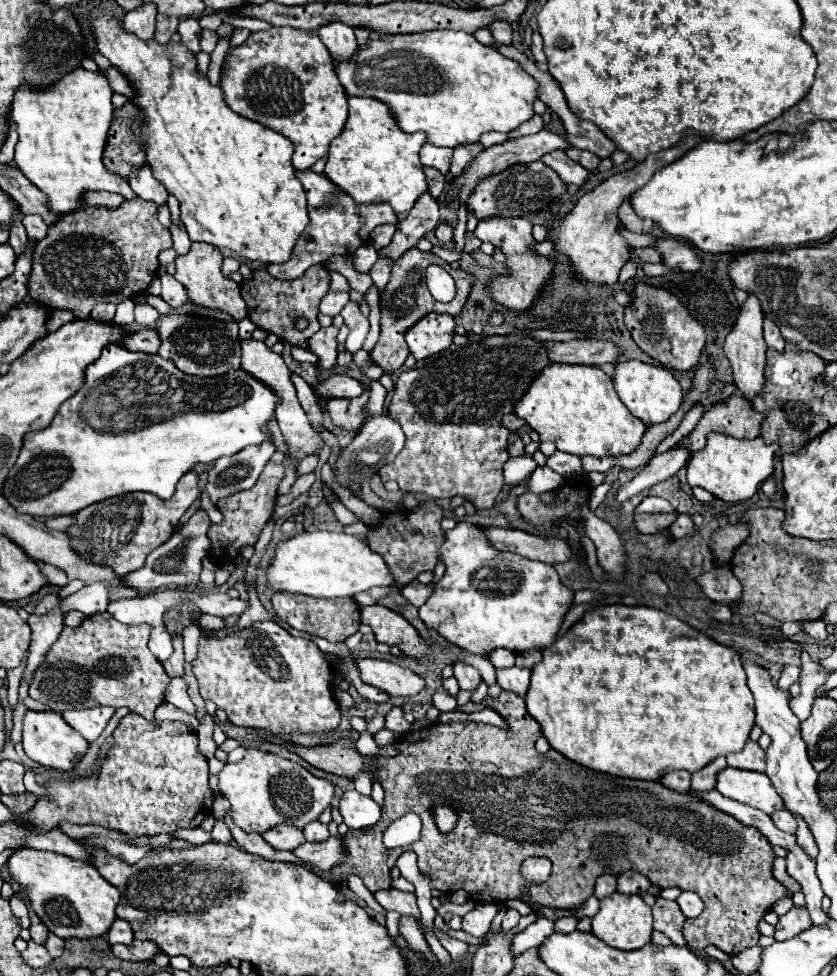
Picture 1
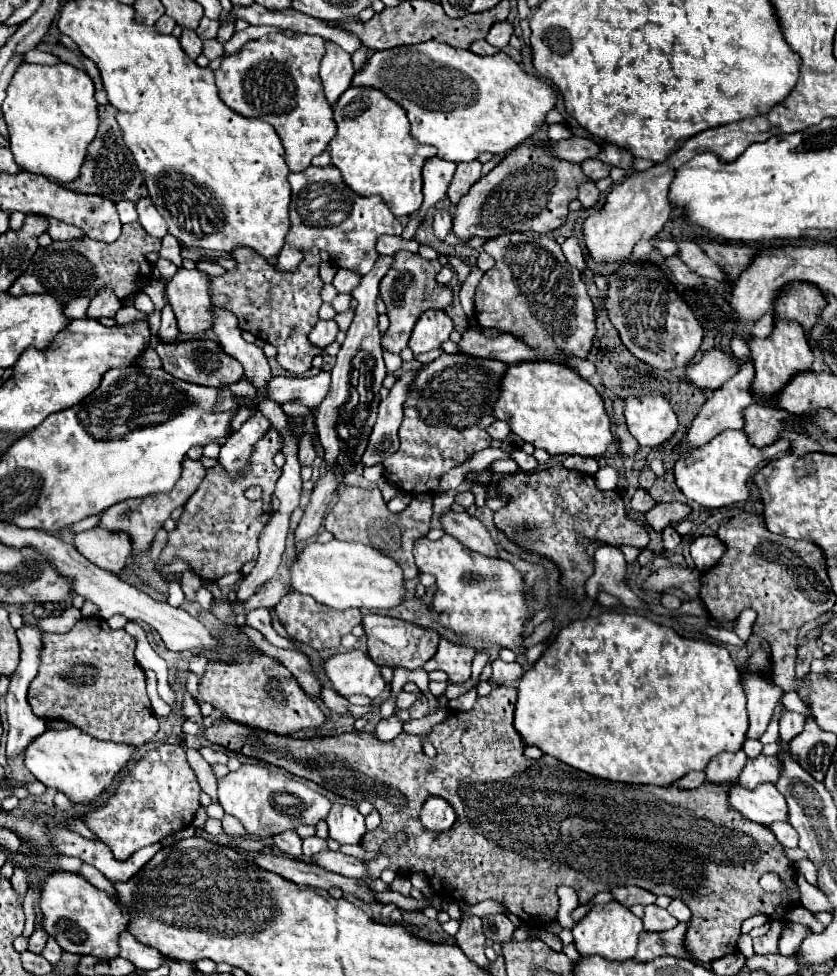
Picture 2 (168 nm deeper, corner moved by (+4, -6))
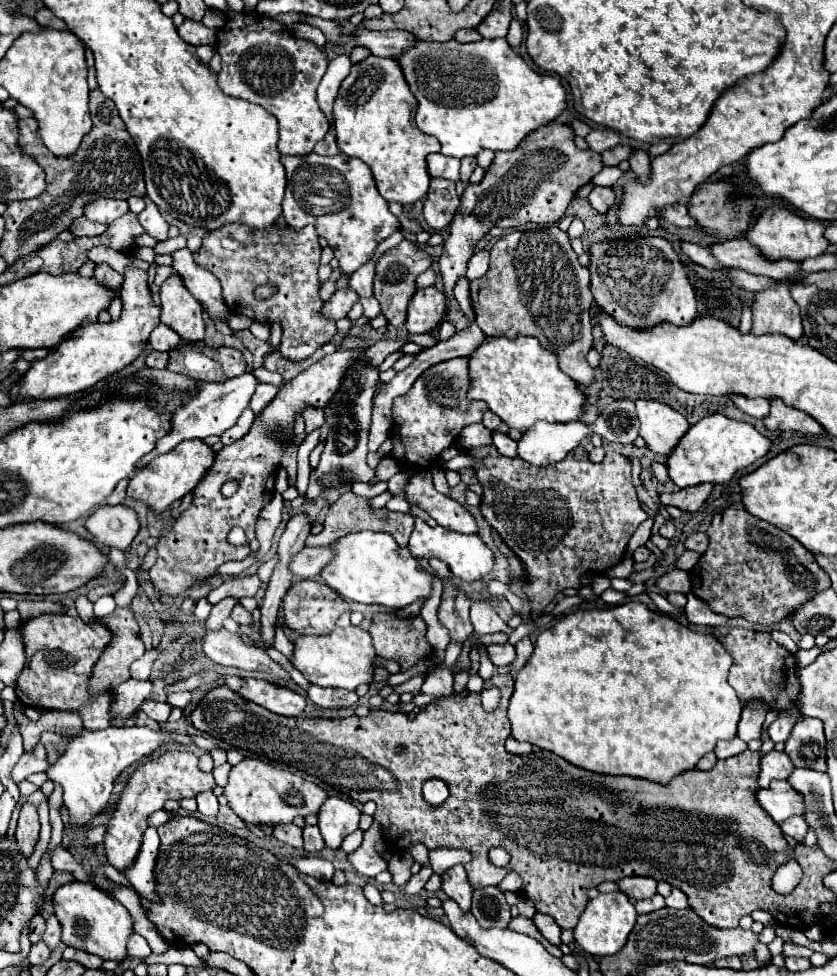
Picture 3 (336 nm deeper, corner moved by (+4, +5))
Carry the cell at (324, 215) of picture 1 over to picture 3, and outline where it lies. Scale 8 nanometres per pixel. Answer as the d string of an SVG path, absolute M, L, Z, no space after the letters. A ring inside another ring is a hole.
M317 153L305 157L281 157L287 169L287 189L283 199L283 217L287 227L301 231L305 225L317 227L317 233L327 239L335 251L343 275L337 279L337 289L349 287L351 275L365 265L375 247L399 229L399 217L389 211L389 203L379 195L375 179L361 163L361 159L349 159L345 155L323 157Z

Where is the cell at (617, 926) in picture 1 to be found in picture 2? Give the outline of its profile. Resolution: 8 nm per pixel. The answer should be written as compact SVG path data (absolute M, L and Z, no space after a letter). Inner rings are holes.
M611 900L609 904L595 906L573 928L573 944L581 956L601 956L605 960L631 960L637 950L637 940L643 930L643 922L623 904Z

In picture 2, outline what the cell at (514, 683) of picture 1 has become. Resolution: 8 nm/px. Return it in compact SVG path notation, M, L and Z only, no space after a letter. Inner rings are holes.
M497 658L491 662L491 666L493 666L493 678L501 680L503 684L515 684L523 674L523 666L517 662L503 662L501 658Z

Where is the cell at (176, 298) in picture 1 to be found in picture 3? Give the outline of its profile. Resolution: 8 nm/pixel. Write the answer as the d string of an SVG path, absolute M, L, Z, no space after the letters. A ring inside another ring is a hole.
M159 323L155 329L153 329L153 333L151 333L151 337L149 337L149 343L151 343L151 347L155 349L155 351L171 351L175 345L179 345L181 343L181 337L169 327L169 325L165 325L165 323Z

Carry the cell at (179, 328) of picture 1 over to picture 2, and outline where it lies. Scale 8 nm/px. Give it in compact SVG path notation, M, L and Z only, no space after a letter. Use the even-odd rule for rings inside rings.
M199 340L199 350L197 342L177 342L177 344L157 344L157 354L163 362L163 370L179 380L191 382L191 384L201 384L201 386L215 386L223 388L233 382L239 382L243 378L243 366L227 356L217 342L211 340Z

